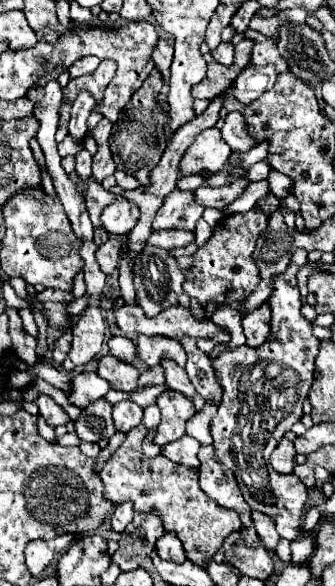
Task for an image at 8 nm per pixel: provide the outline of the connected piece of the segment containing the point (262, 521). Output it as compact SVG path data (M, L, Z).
M252 511L252 521L254 521L254 527L256 527L256 531L258 531L264 547L266 547L268 551L274 551L276 545L278 545L278 541L282 539L282 537L276 533L274 521L272 521L268 515L258 513L258 511Z

